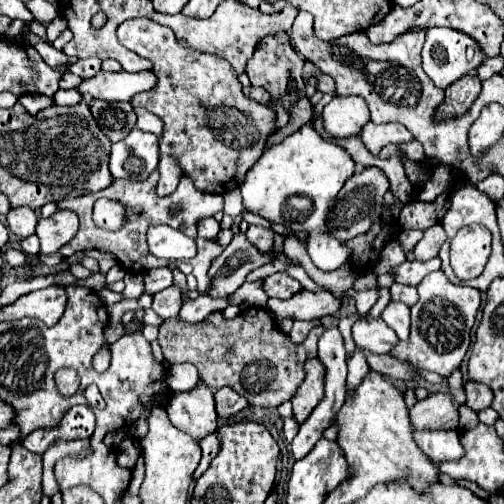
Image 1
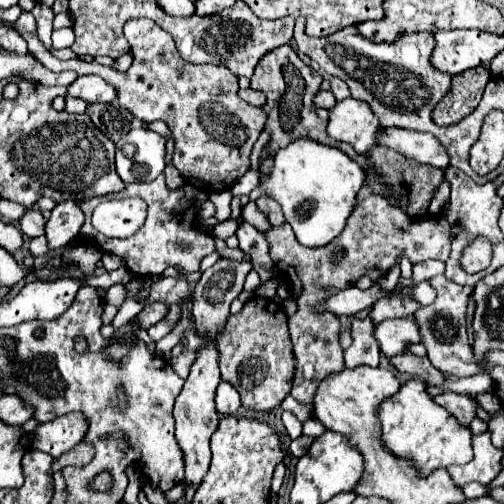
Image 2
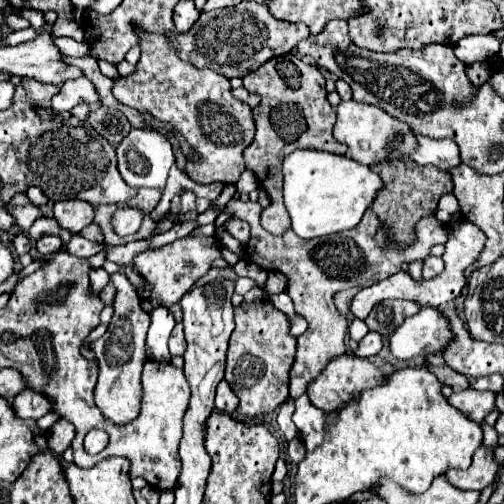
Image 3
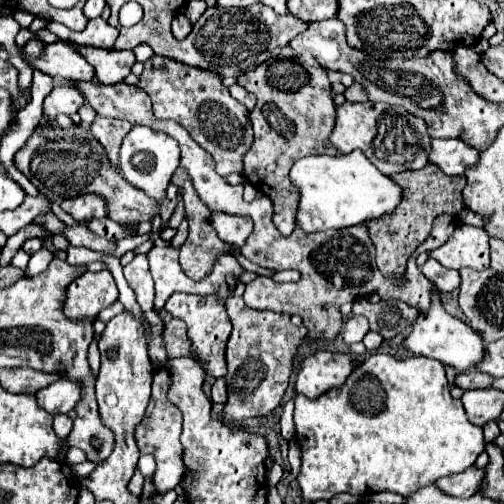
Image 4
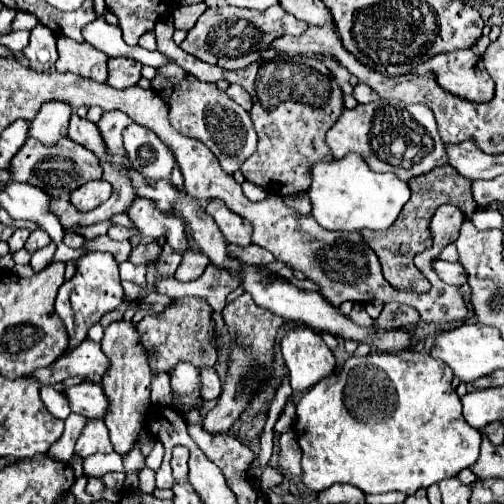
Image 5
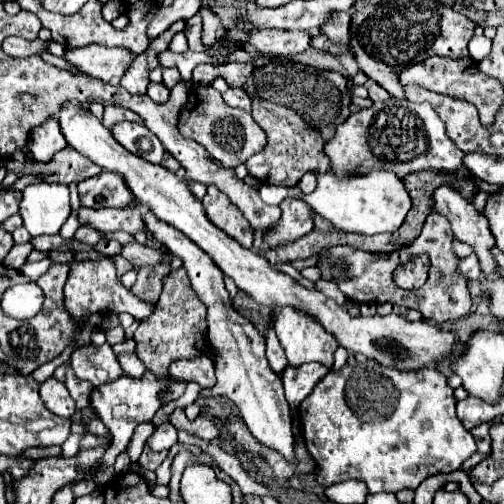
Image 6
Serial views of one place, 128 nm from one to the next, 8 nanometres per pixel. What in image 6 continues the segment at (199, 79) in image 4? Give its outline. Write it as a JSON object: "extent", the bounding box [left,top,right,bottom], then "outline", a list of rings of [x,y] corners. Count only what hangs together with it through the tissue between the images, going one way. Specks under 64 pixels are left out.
{"extent":[178,84,266,168],"outline":[[[190,84],[188,100],[178,118],[178,130],[184,138],[192,138],[202,144],[224,168],[236,168],[238,164],[244,164],[252,154],[262,152],[266,144],[264,130],[258,128],[254,118],[246,110],[228,106],[222,94],[208,84]]]}

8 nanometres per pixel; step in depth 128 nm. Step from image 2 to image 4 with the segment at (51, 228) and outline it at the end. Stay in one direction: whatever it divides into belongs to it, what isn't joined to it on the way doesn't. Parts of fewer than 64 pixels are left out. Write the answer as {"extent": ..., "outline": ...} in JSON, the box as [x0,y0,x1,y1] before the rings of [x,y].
{"extent":[62,194,106,222],"outline":[[[84,194],[78,198],[70,198],[64,200],[62,210],[66,210],[76,222],[86,222],[92,218],[102,218],[106,216],[106,208],[104,208],[104,198],[96,196],[96,194]]]}

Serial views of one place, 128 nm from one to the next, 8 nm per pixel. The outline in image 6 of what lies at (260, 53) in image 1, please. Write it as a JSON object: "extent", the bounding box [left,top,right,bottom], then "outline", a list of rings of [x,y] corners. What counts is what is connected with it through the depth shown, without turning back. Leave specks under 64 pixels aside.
{"extent":[192,56,350,188],"outline":[[[258,56],[248,62],[228,62],[220,66],[198,64],[192,82],[212,84],[216,78],[224,78],[228,86],[242,88],[252,98],[252,118],[266,132],[266,148],[244,162],[250,176],[264,184],[290,188],[296,186],[306,172],[322,176],[330,170],[324,144],[336,130],[336,118],[350,114],[350,92],[342,74],[304,66],[290,58]]]}

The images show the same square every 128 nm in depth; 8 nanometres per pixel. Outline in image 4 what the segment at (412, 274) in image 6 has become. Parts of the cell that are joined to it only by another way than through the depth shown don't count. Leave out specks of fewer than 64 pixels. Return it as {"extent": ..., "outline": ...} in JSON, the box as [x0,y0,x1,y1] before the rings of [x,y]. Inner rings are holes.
{"extent":[172,164,466,280],"outline":[[[428,164],[420,170],[390,174],[390,178],[402,188],[402,200],[392,214],[372,220],[372,242],[376,248],[376,262],[380,272],[384,272],[384,276],[402,280],[408,256],[428,238],[434,218],[440,214],[460,214],[460,210],[464,210],[462,190],[466,186],[466,178],[448,176],[440,172],[436,164]],[[178,168],[178,170],[174,172],[174,176],[172,176],[172,182],[174,182],[174,184],[178,186],[178,190],[180,190],[180,196],[182,196],[182,200],[184,200],[184,208],[186,208],[186,214],[188,214],[188,220],[190,220],[188,240],[180,246],[180,266],[182,266],[182,270],[184,270],[190,278],[200,280],[200,278],[204,278],[204,276],[212,270],[212,256],[218,256],[220,252],[230,252],[230,250],[228,250],[228,244],[224,244],[224,242],[218,238],[216,230],[206,222],[206,218],[210,218],[210,212],[208,212],[208,208],[204,208],[204,204],[200,204],[188,172],[186,172],[184,168]]]}

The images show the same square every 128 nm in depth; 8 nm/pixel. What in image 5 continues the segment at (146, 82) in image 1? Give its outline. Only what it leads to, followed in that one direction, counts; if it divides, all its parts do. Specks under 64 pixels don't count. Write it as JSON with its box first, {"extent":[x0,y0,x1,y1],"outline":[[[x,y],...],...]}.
{"extent":[28,100,72,146],"outline":[[[58,100],[46,102],[46,104],[42,104],[36,118],[32,120],[28,136],[40,140],[44,146],[56,144],[56,140],[60,140],[66,134],[70,116],[72,116],[70,104],[58,102]]]}

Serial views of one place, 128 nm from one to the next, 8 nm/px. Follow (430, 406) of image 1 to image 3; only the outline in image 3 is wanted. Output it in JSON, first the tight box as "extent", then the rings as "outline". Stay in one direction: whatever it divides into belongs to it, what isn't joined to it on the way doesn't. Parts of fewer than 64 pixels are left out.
{"extent":[448,390,494,424],"outline":[[[462,390],[462,392],[454,392],[448,402],[458,408],[468,420],[480,424],[484,420],[484,416],[494,408],[494,392],[478,392],[478,390]]]}

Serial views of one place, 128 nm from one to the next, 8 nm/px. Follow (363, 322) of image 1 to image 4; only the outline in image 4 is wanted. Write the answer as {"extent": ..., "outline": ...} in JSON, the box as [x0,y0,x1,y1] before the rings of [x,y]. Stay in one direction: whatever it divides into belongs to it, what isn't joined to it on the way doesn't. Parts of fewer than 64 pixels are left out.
{"extent":[402,288,484,372],"outline":[[[432,288],[430,308],[418,314],[416,322],[412,324],[410,334],[402,340],[402,346],[416,356],[434,358],[434,360],[440,360],[442,364],[454,366],[458,372],[470,370],[474,364],[478,364],[484,358],[484,344],[482,344],[480,334],[472,332],[472,328],[468,328],[466,322],[450,316],[444,310],[444,306],[440,302],[440,294],[438,294],[436,288]]]}

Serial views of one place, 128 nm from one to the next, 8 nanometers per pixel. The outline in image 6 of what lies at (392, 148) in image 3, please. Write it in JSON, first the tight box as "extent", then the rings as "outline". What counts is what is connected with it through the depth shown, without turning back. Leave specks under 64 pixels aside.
{"extent":[324,98,464,178],"outline":[[[390,98],[386,102],[374,102],[368,110],[358,110],[348,116],[346,122],[336,126],[334,136],[324,146],[324,152],[332,160],[332,170],[338,176],[348,172],[366,174],[370,170],[392,170],[398,178],[404,178],[420,170],[456,170],[462,166],[464,152],[448,140],[444,132],[444,122],[438,118],[434,108],[424,104],[414,104],[400,98]]]}

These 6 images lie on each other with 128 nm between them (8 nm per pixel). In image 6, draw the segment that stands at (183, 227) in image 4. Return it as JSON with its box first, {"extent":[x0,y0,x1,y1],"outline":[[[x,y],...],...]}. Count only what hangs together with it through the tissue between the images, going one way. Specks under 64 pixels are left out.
{"extent":[130,262,172,302],"outline":[[[158,262],[154,266],[140,266],[136,284],[130,288],[138,298],[146,302],[156,302],[162,292],[162,280],[172,272],[168,262]]]}

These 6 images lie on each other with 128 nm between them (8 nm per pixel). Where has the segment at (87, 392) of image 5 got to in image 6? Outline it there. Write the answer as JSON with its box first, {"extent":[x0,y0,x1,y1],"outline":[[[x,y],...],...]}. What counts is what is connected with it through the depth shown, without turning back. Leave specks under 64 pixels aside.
{"extent":[90,372,186,484],"outline":[[[146,372],[144,380],[128,380],[126,376],[122,376],[120,380],[110,382],[110,384],[102,384],[100,388],[94,388],[90,392],[90,408],[94,410],[98,420],[112,434],[112,444],[106,450],[106,454],[102,456],[102,470],[98,474],[94,474],[94,478],[98,482],[110,484],[114,480],[114,476],[116,476],[114,460],[120,452],[126,450],[126,444],[130,442],[134,428],[140,422],[150,422],[160,406],[168,404],[170,400],[178,400],[184,390],[186,390],[186,382],[176,382],[172,378],[170,380],[156,380],[156,376],[150,376],[150,372]]]}

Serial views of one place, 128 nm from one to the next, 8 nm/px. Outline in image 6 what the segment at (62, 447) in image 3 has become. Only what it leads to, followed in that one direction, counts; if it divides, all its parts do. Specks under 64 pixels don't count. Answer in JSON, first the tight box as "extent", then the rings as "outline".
{"extent":[40,378,76,418],"outline":[[[48,378],[44,384],[40,384],[40,398],[42,398],[44,406],[50,412],[54,412],[56,416],[70,418],[76,412],[72,396],[68,394],[66,386],[62,382],[58,382],[56,378]]]}

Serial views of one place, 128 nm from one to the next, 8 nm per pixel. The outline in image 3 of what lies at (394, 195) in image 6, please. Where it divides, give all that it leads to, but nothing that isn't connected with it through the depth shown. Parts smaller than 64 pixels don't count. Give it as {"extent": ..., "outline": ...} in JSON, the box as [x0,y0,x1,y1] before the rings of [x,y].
{"extent":[282,148,382,240],"outline":[[[308,148],[294,150],[292,154],[286,156],[282,162],[282,174],[284,174],[284,206],[290,214],[292,230],[304,240],[312,240],[312,238],[326,236],[326,234],[336,234],[336,232],[342,232],[344,228],[354,228],[360,222],[364,210],[376,198],[376,192],[382,188],[380,178],[376,176],[376,172],[372,172],[370,166],[358,164],[356,160],[348,156],[338,156],[332,152],[308,150]]]}

